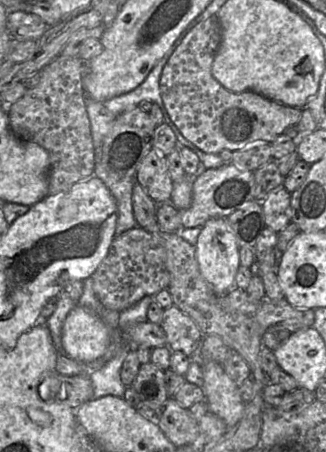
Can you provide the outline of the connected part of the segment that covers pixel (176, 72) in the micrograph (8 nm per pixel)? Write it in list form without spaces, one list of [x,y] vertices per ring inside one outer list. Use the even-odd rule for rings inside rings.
[[[217,16],[196,24],[182,39],[166,63],[160,78],[164,106],[181,134],[205,153],[219,154],[222,150],[237,151],[257,143],[272,143],[290,126],[296,126],[302,109],[289,107],[255,92],[232,93],[212,75],[212,64],[221,43],[221,28]]]

